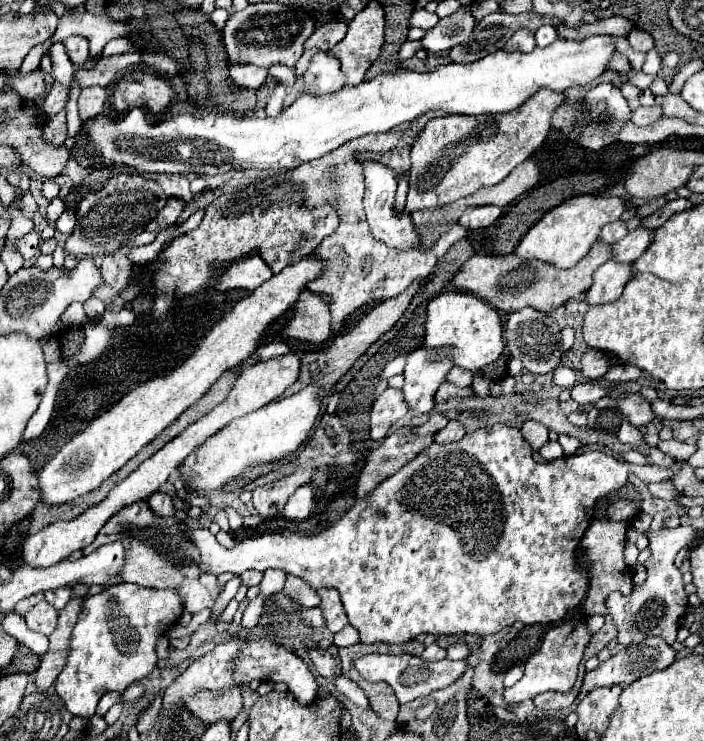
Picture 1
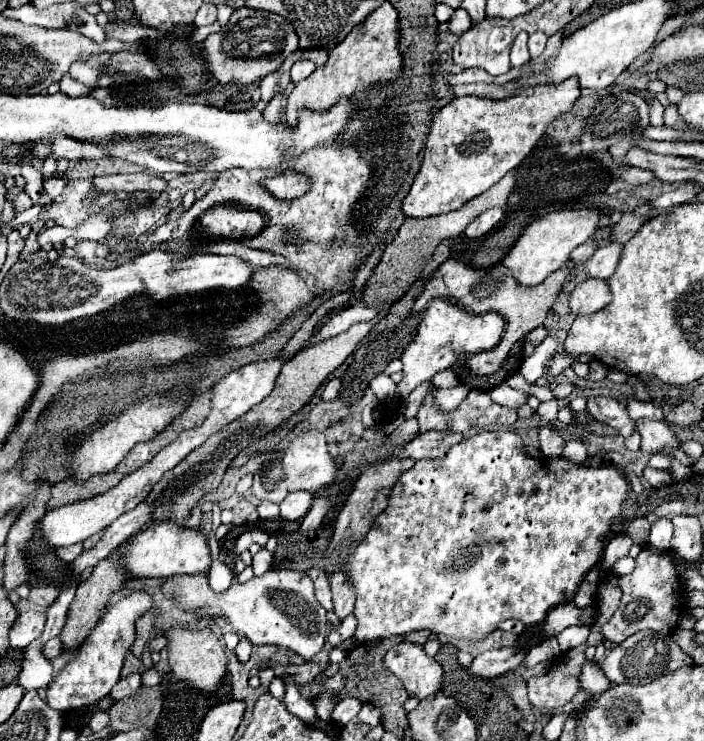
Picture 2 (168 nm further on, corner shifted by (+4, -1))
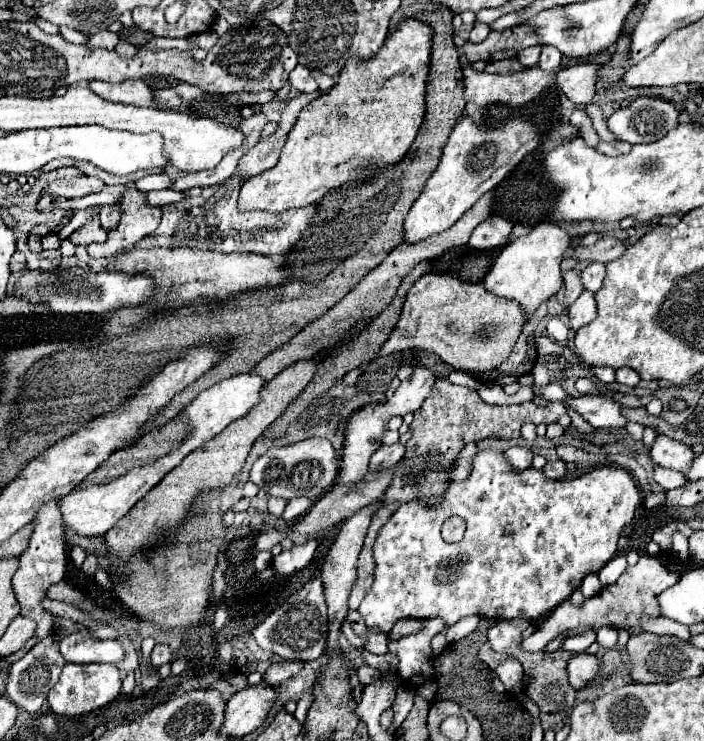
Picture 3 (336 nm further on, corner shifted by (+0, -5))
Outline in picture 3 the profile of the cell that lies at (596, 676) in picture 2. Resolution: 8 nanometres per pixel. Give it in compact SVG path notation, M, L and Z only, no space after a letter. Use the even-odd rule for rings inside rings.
M572 653L568 661L568 681L574 689L582 689L598 675L598 659L590 653Z

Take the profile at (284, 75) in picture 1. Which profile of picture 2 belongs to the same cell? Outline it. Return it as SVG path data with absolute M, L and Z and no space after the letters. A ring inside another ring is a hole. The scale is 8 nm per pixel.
M282 91L276 93L276 97L266 105L264 117L266 117L268 123L278 123L280 121L280 113L282 113Z

